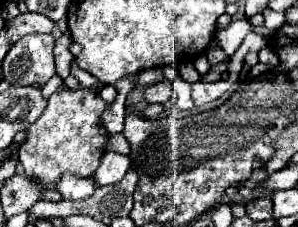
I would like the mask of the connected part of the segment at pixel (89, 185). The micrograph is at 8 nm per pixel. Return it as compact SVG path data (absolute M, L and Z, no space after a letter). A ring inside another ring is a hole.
M63 174L63 178L57 182L55 190L65 200L83 200L89 198L95 192L95 180L93 178L75 178L75 174Z

